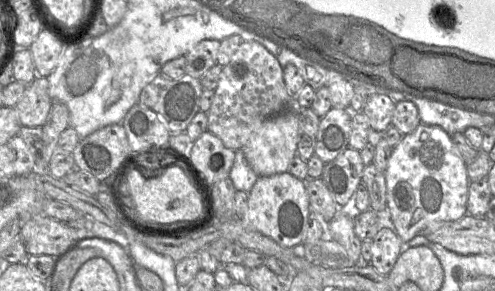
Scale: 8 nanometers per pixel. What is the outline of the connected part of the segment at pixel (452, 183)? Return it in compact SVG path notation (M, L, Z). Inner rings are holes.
M420 124L412 133L403 136L388 159L384 175L391 227L405 244L432 224L457 221L467 214L470 185L467 164L454 147L450 135L438 126Z

